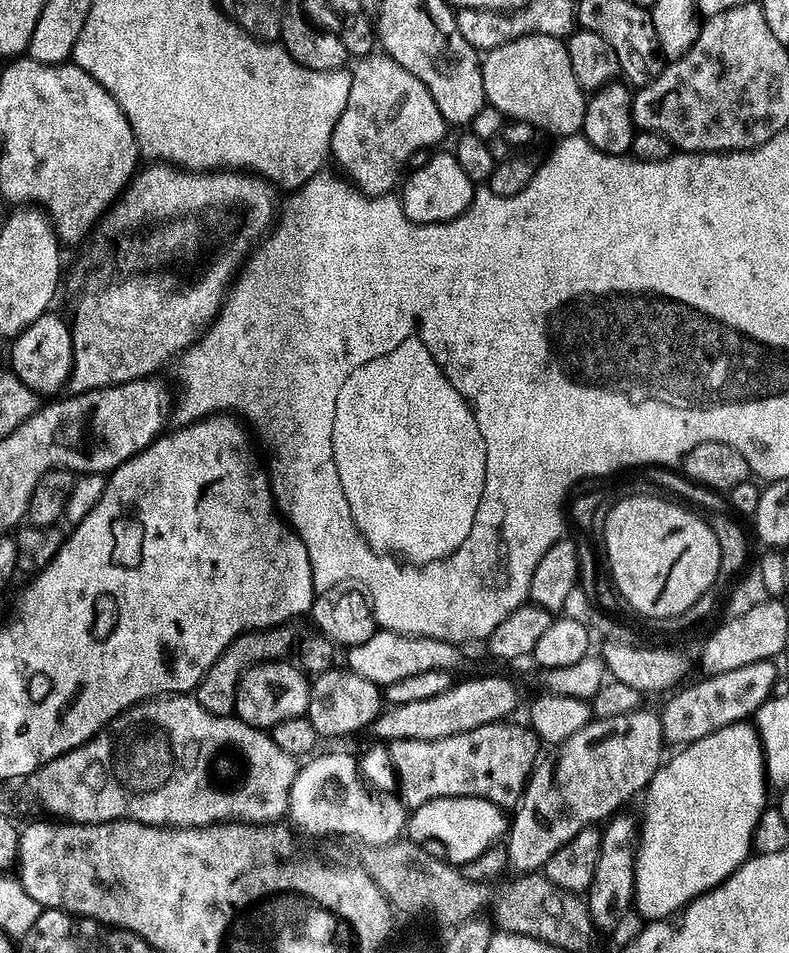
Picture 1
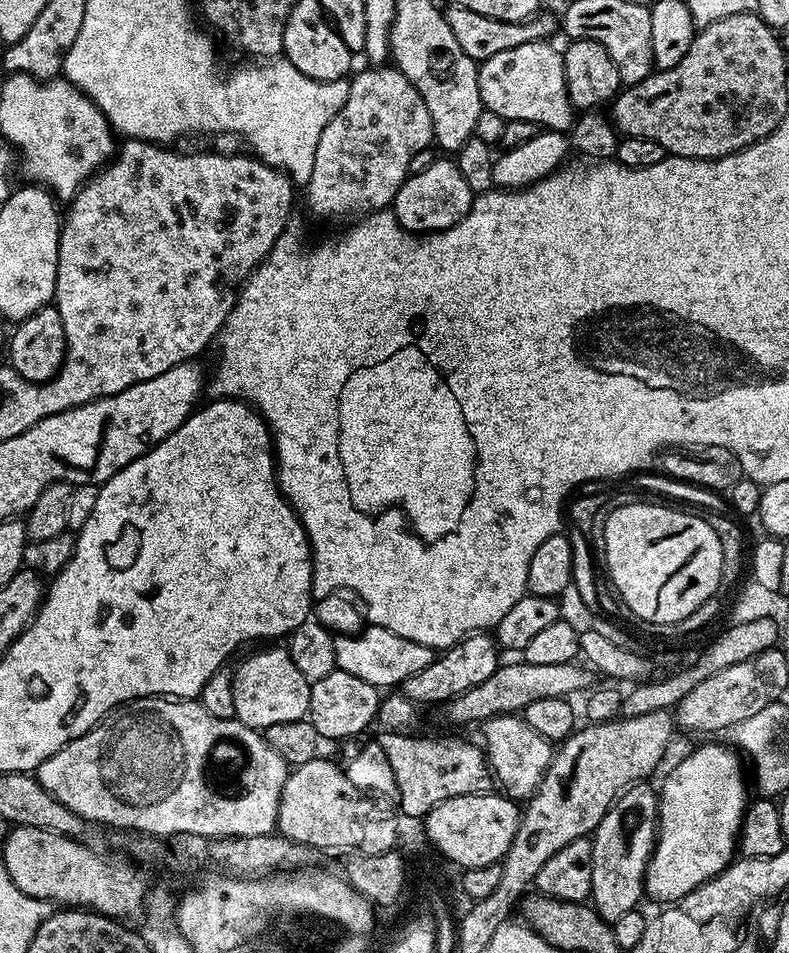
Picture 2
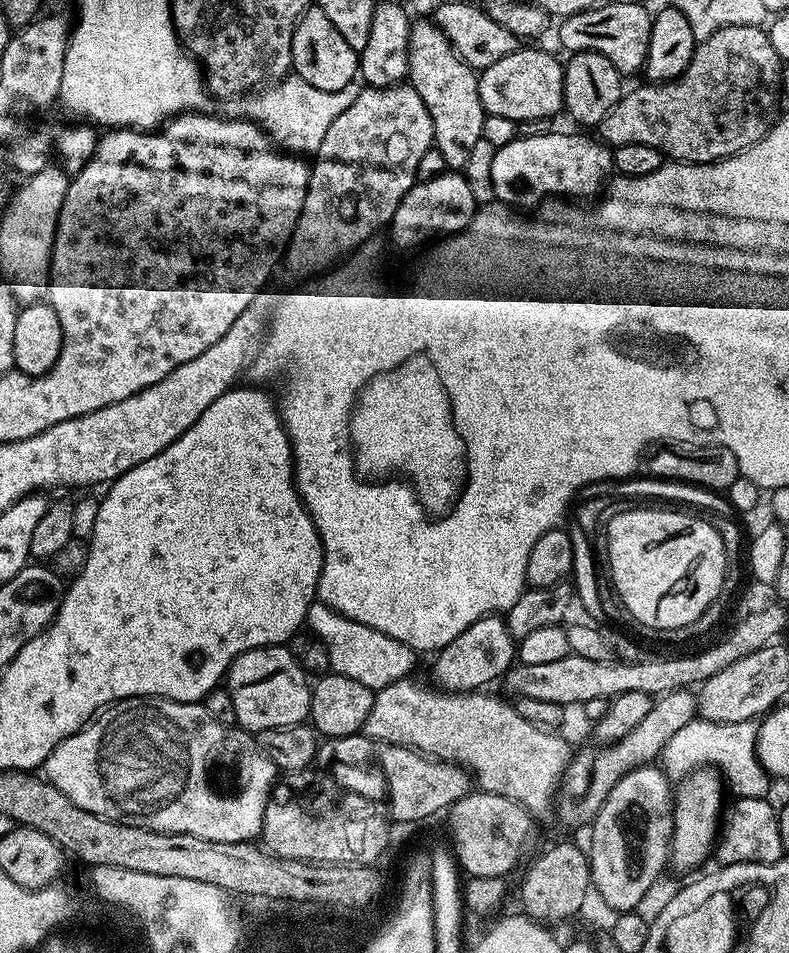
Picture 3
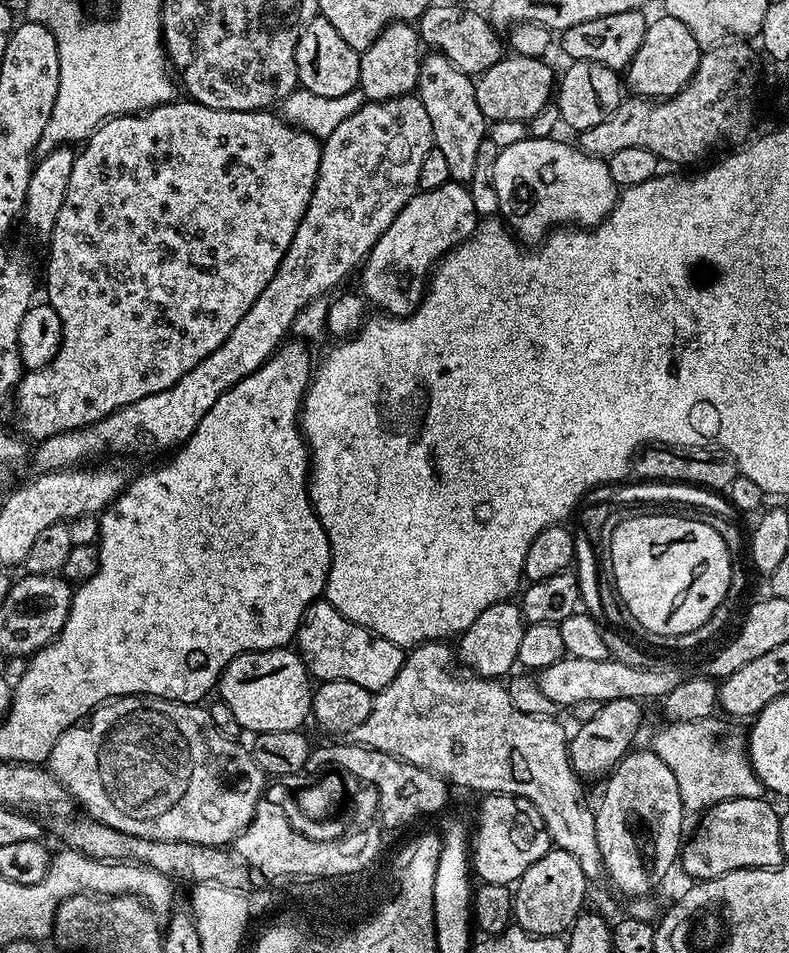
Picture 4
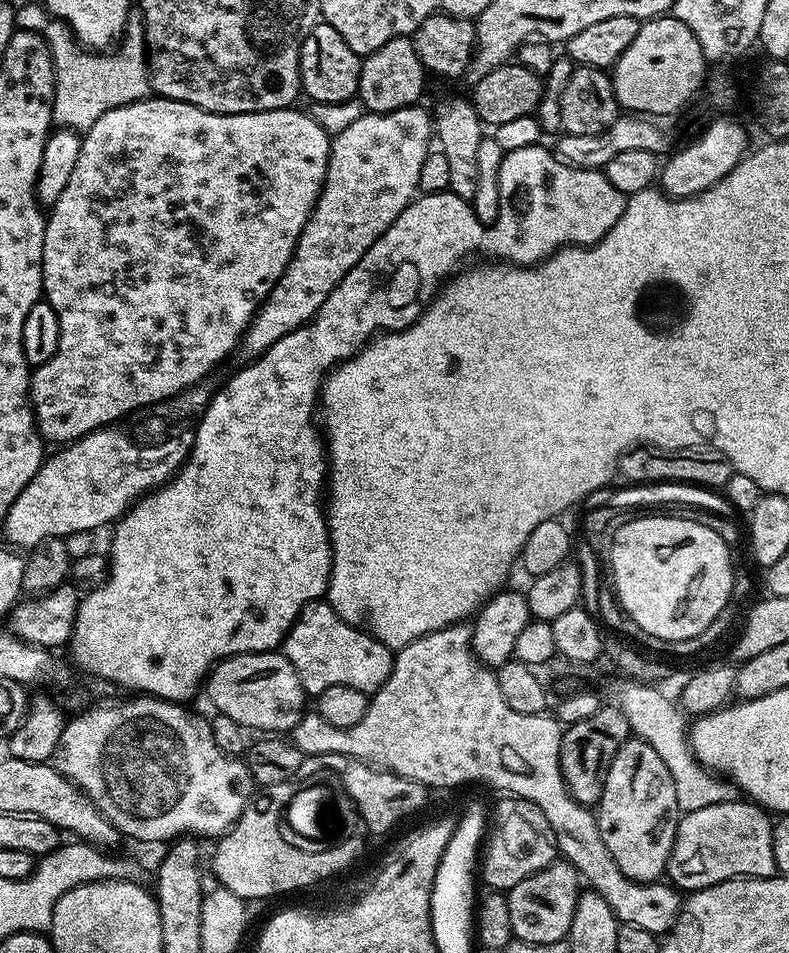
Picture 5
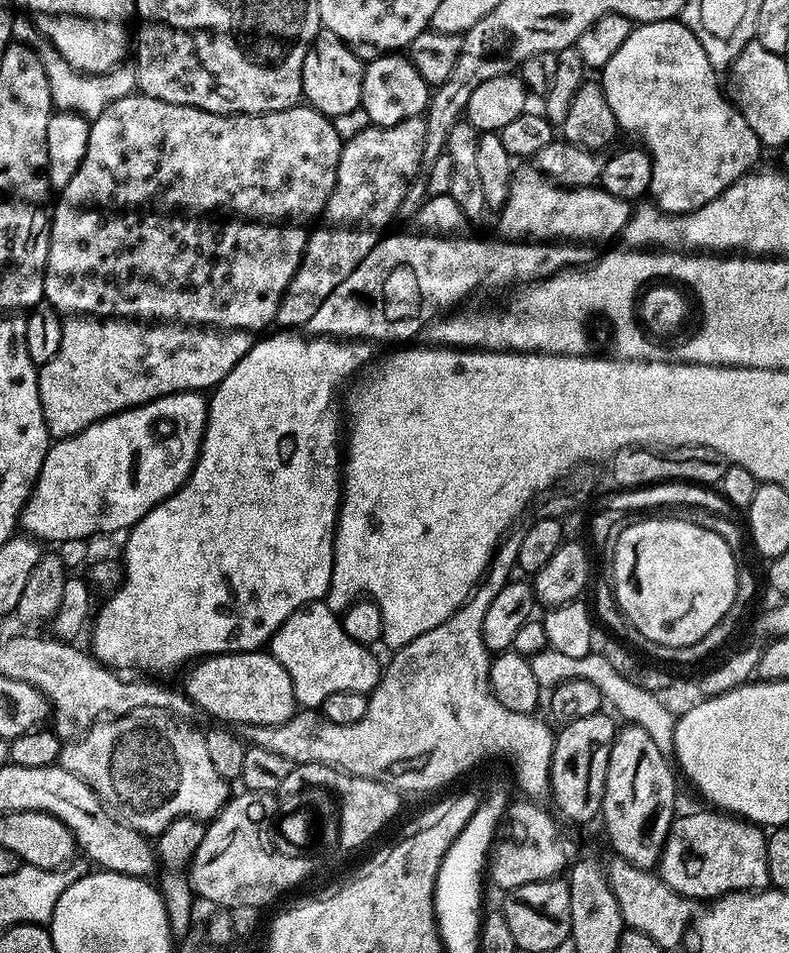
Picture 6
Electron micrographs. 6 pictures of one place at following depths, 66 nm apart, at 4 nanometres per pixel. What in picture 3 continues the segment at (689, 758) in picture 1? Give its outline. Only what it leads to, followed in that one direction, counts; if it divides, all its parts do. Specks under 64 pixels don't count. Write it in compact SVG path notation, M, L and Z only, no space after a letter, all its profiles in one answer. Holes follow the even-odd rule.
M707 767L696 769L695 773L681 779L674 788L672 806L672 854L671 867L696 868L704 859L711 857L718 833L722 827L722 809L726 785L719 772Z

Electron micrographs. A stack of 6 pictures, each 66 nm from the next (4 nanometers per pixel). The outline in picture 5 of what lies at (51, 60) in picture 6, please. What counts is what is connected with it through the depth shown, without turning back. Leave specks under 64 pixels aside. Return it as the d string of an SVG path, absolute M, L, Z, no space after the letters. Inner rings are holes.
M40 2L19 5L16 8L16 26L22 32L40 33L52 51L52 65L56 71L56 101L52 104L52 118L60 128L87 130L102 118L102 114L106 114L106 110L133 104L149 95L144 33L139 23L129 23L118 47L107 54L97 54L81 46L68 26L49 14Z

